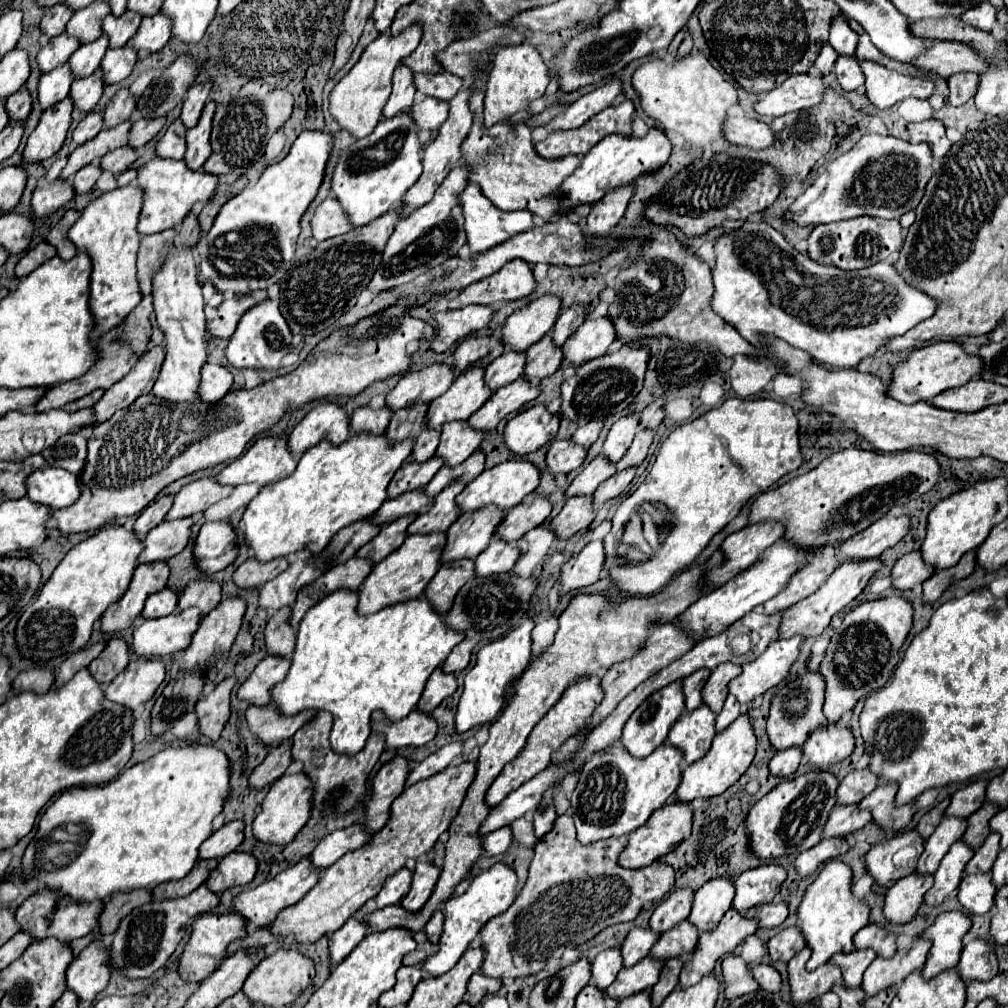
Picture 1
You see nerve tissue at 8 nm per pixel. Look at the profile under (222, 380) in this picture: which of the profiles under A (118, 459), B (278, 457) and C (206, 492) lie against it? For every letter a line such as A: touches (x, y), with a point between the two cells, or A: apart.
A: touches (216, 400)
B: apart
C: apart

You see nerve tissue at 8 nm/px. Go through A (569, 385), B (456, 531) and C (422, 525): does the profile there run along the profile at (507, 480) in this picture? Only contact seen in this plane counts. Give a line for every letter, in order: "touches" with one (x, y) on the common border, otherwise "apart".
A: apart
B: touches (486, 505)
C: touches (456, 498)

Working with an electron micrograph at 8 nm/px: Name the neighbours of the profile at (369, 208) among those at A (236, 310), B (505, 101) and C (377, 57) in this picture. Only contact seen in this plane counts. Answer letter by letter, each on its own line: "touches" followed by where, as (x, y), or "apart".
A: apart
B: apart
C: touches (371, 131)

